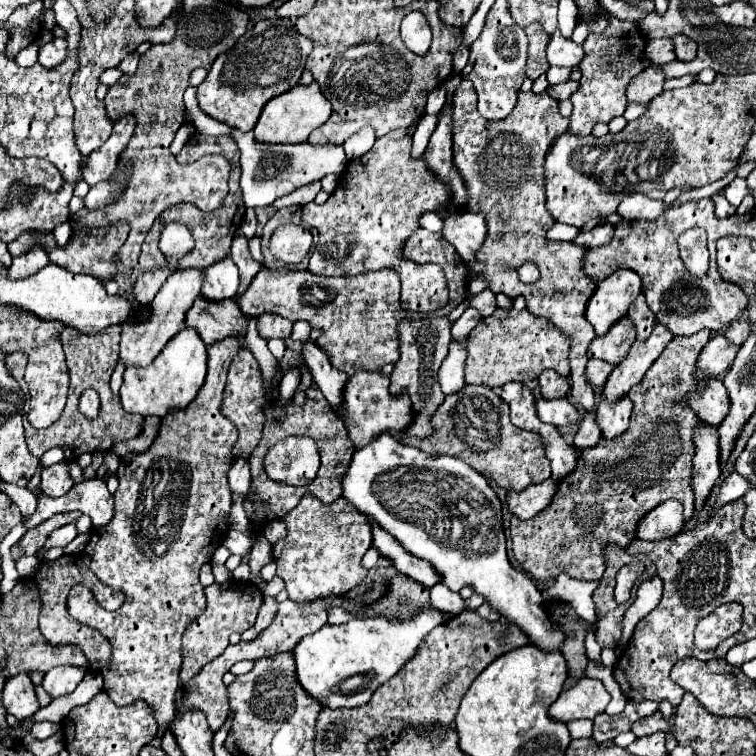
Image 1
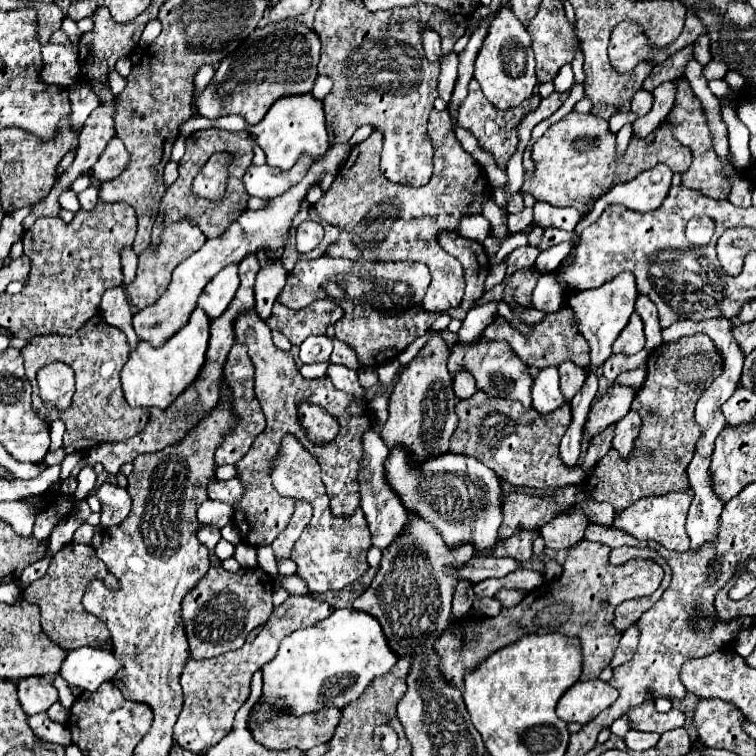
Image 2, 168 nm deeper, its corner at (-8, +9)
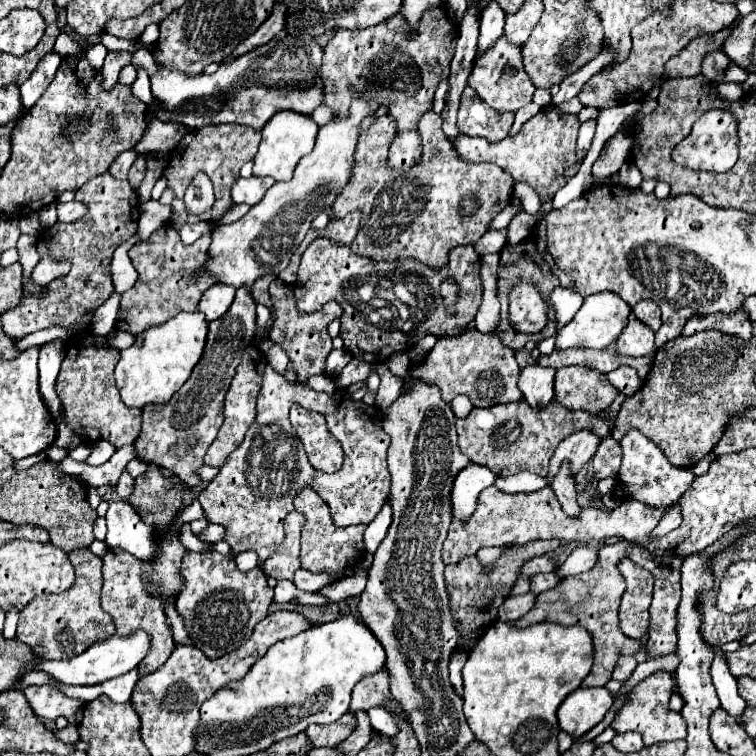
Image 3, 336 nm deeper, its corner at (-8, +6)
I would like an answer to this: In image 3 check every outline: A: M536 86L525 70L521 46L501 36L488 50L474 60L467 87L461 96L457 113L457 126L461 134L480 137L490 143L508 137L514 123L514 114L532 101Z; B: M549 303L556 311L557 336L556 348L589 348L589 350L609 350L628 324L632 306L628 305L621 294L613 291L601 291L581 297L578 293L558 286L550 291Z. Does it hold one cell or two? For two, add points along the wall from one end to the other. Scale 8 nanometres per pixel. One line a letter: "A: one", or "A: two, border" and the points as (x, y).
A: two, border (467, 85), (496, 110), (502, 112), (512, 110), (514, 112)
B: two, border (583, 298), (573, 317), (558, 330)

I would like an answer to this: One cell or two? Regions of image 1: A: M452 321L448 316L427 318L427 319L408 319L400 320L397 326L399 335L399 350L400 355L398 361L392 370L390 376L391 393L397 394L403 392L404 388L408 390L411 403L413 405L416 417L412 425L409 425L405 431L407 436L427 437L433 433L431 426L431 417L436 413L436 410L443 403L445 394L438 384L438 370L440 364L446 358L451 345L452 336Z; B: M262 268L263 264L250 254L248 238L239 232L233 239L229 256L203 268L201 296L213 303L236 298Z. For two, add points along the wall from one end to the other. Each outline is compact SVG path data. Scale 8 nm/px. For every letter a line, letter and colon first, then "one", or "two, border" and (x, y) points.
A: one
B: two, border (229, 255), (238, 270), (239, 284), (237, 293)

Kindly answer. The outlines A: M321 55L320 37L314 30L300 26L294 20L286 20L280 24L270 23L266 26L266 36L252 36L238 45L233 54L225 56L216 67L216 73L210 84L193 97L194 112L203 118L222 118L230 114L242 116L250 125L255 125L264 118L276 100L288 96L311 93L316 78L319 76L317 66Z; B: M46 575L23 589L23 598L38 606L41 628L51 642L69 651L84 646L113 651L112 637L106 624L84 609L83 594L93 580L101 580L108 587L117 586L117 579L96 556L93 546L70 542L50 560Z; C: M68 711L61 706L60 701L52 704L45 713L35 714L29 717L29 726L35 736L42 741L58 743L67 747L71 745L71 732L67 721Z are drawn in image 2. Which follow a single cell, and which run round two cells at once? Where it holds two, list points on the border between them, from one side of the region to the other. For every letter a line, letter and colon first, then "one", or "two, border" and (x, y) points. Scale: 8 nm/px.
A: one
B: one
C: two, border (45, 712), (54, 721), (66, 724)

